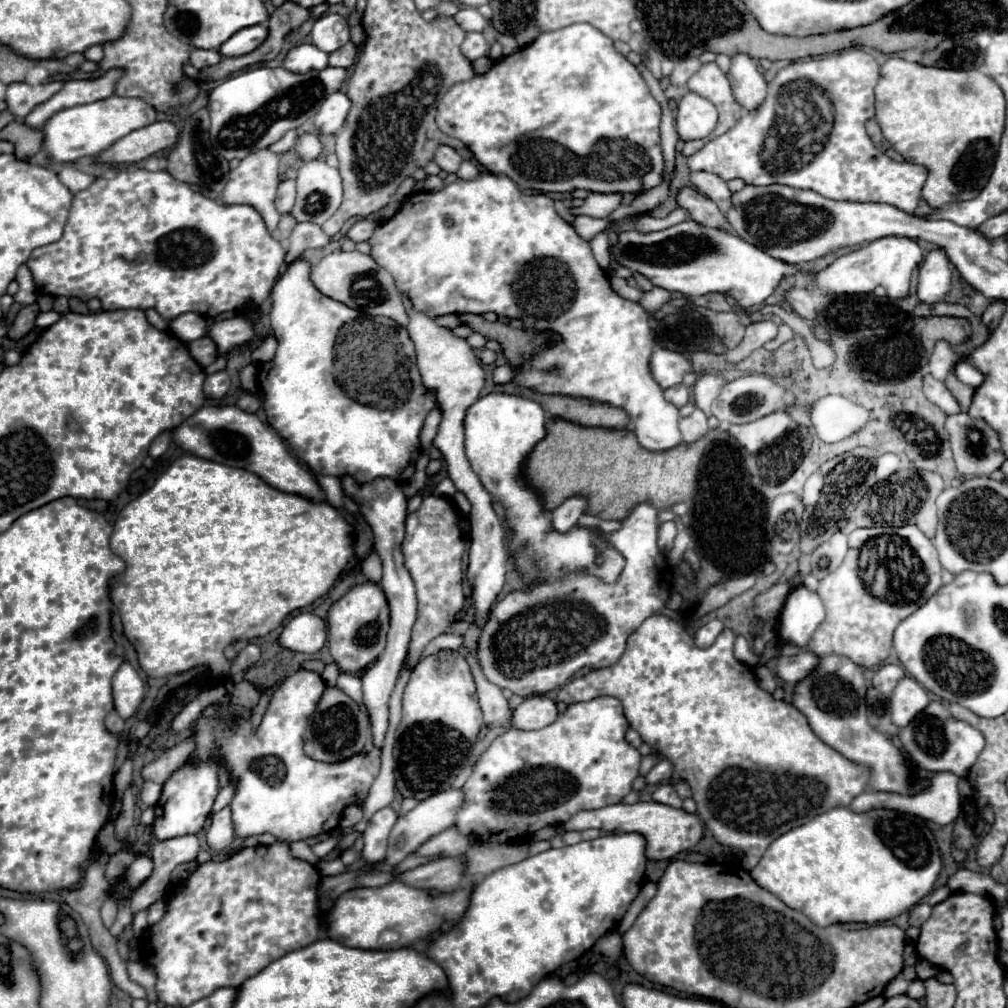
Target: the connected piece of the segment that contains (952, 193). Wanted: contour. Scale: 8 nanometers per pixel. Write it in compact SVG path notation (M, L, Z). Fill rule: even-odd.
M890 57L882 65L880 81L876 85L876 121L890 145L908 163L920 163L928 169L930 177L926 179L922 195L934 209L946 203L974 199L980 193L992 173L998 155L1000 137L1004 131L1004 117L1006 101L1000 85L976 69L958 71L926 67L900 57Z

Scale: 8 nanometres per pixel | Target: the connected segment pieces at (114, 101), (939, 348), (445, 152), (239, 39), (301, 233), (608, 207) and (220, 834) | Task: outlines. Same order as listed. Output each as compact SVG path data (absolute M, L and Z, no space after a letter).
M112 95L102 101L78 105L78 107L56 113L42 129L44 131L44 151L48 153L48 157L52 161L58 161L58 163L78 161L82 157L98 155L100 151L108 149L114 141L122 139L130 131L152 125L154 121L156 121L156 111L152 105L146 105L142 99Z
M940 341L934 347L934 353L930 357L930 373L936 379L940 373L940 379L944 379L944 375L948 373L948 369L956 363L956 353L952 351L952 345L946 341Z
M440 145L440 147L436 149L436 153L434 153L434 161L440 165L442 171L446 171L446 173L456 173L462 157L458 155L456 149L452 149L452 147L448 147L448 145Z
M252 25L252 27L240 29L220 47L220 53L224 57L240 57L240 55L252 53L266 41L266 37L268 37L266 25Z
M298 223L290 235L290 249L286 253L286 263L296 261L306 249L324 247L328 243L330 243L330 237L326 237L326 233L320 229L320 225Z
M590 193L584 201L584 205L578 208L571 208L573 215L588 215L588 217L608 217L618 205L620 205L620 193Z
M224 807L214 815L212 827L206 833L206 843L212 853L228 851L234 843L234 829L232 829L232 811L230 807Z

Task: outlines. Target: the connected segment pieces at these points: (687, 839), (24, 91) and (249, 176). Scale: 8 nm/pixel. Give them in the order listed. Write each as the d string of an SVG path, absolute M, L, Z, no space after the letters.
M638 801L634 805L606 805L602 809L594 811L582 811L576 813L566 825L562 825L566 831L584 831L584 829L600 829L606 833L614 831L636 831L646 837L646 857L660 861L660 859L672 859L682 851L692 849L694 845L700 843L704 837L704 821L696 813L688 813L684 809L674 809L670 805L662 805L656 801Z
M50 81L44 85L28 85L28 83L12 83L6 91L8 111L16 119L24 119L36 105L48 101L54 93L62 89L64 81Z
M264 149L262 153L252 153L250 157L242 159L238 167L234 167L230 171L230 181L222 193L222 203L232 205L232 203L244 203L254 207L262 219L266 221L266 227L270 231L274 231L278 227L280 215L274 207L274 199L276 199L276 189L280 185L280 177L278 177L278 155L270 153L268 149Z

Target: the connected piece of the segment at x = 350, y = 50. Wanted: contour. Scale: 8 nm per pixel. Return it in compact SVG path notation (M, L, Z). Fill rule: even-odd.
M348 41L342 49L336 49L334 53L330 53L330 67L348 69L354 63L356 55L358 55L358 47L352 41Z

